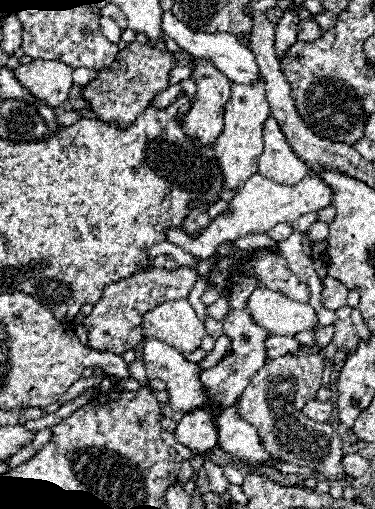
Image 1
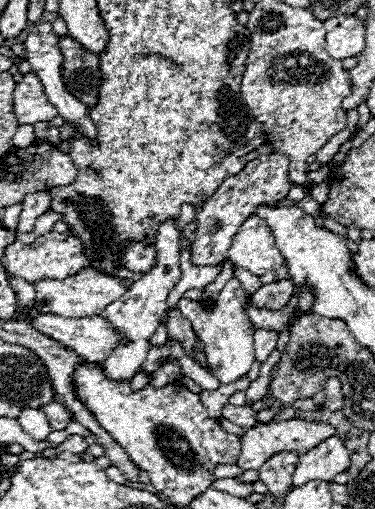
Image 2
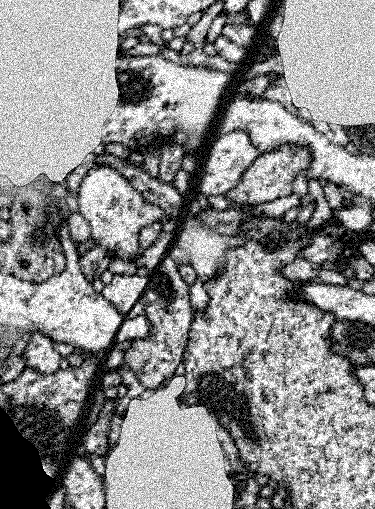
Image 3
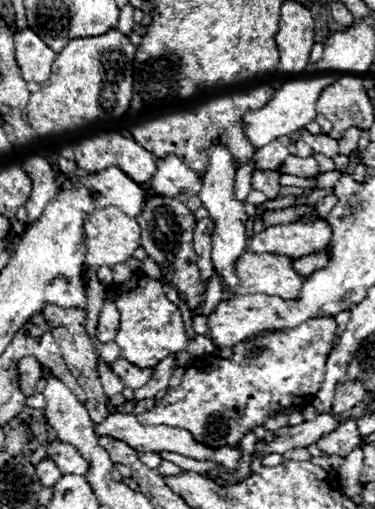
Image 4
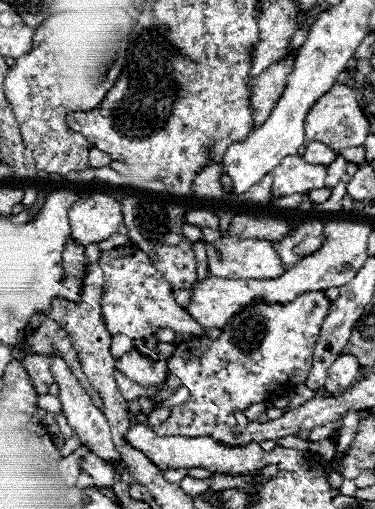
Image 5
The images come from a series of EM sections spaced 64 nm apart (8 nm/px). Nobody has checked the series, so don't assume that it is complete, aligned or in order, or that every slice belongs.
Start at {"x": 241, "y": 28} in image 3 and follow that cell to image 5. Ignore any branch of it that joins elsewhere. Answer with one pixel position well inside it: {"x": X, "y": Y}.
{"x": 343, "y": 374}

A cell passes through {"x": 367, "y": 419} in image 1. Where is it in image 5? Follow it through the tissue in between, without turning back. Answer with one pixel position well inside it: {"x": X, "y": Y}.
{"x": 104, "y": 475}

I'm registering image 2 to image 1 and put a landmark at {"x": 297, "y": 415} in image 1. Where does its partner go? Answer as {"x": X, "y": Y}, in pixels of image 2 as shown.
{"x": 338, "y": 376}

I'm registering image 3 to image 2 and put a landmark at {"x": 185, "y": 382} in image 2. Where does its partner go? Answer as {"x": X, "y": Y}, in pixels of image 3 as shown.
{"x": 131, "y": 148}

